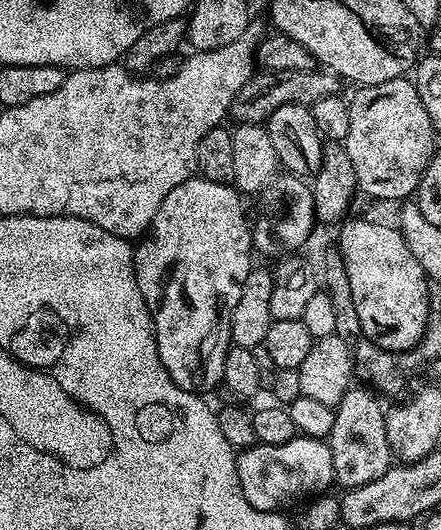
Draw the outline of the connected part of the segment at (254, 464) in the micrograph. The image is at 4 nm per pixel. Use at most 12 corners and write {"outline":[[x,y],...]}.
{"outline":[[329,444],[237,454],[244,499],[276,513],[335,484]]}

